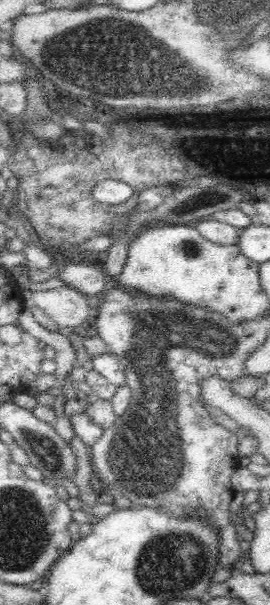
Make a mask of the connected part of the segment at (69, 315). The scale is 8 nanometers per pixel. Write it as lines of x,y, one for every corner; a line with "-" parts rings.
64,285
43,291
21,289
25,308
39,307
59,328
76,328
89,318
92,306
90,297

